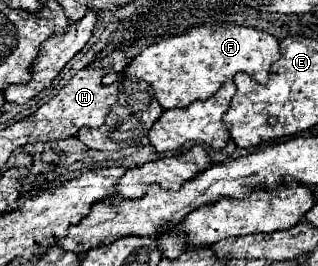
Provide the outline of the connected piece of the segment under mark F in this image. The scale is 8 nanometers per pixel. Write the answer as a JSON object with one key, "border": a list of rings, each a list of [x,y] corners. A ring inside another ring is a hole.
{"border":[[[196,27],[184,35],[146,47],[130,61],[128,71],[124,73],[152,85],[158,103],[164,109],[174,109],[212,97],[226,79],[232,79],[240,71],[266,83],[270,67],[278,61],[278,55],[278,41],[270,33],[250,27]]]}

